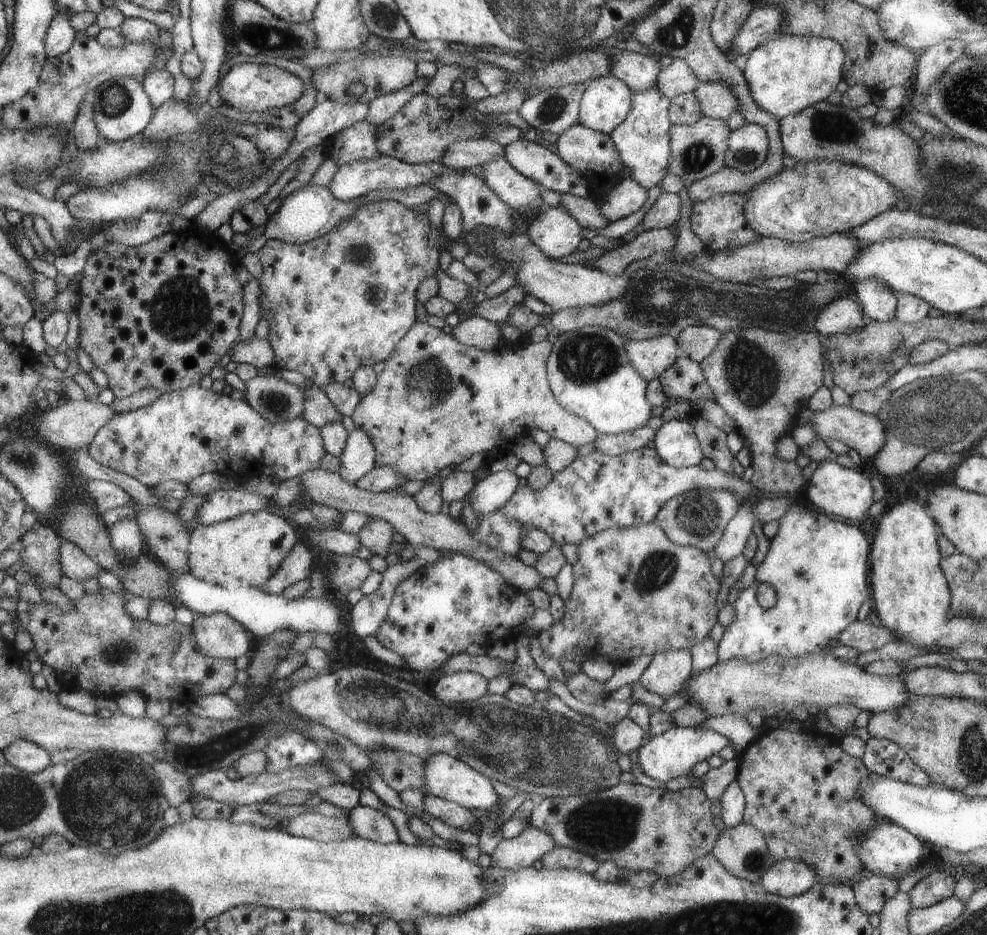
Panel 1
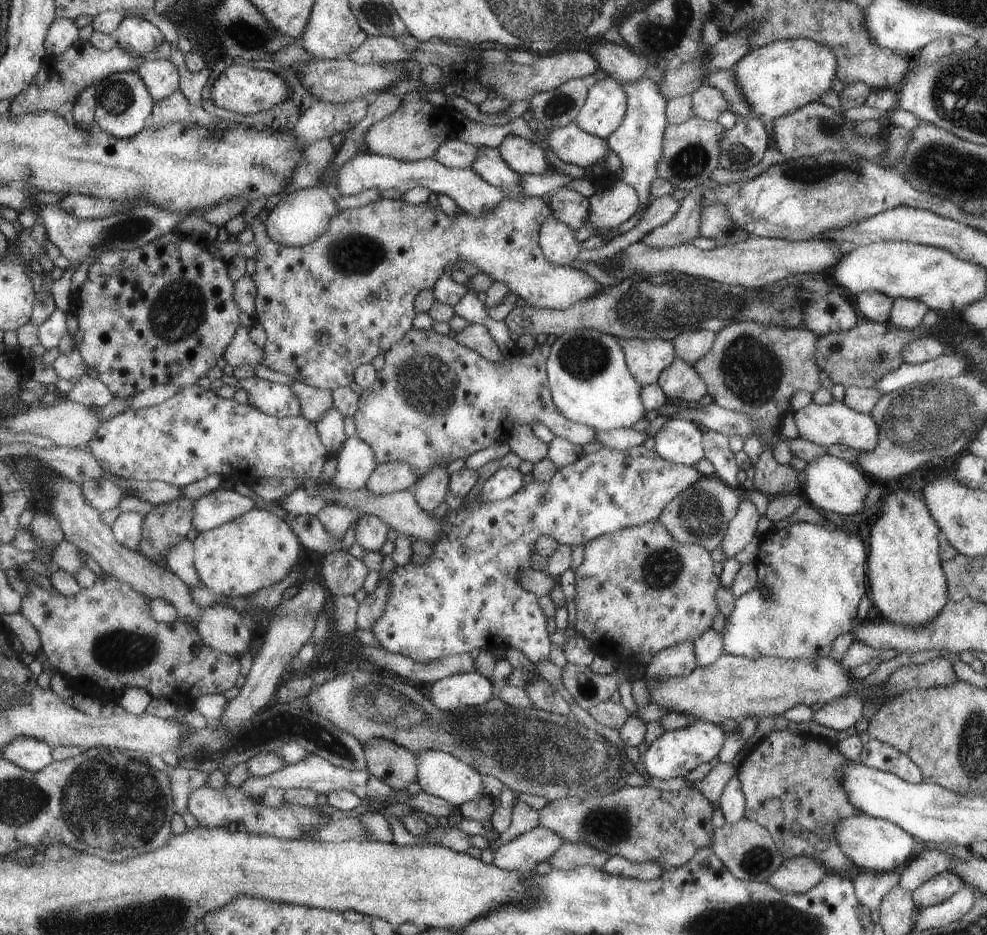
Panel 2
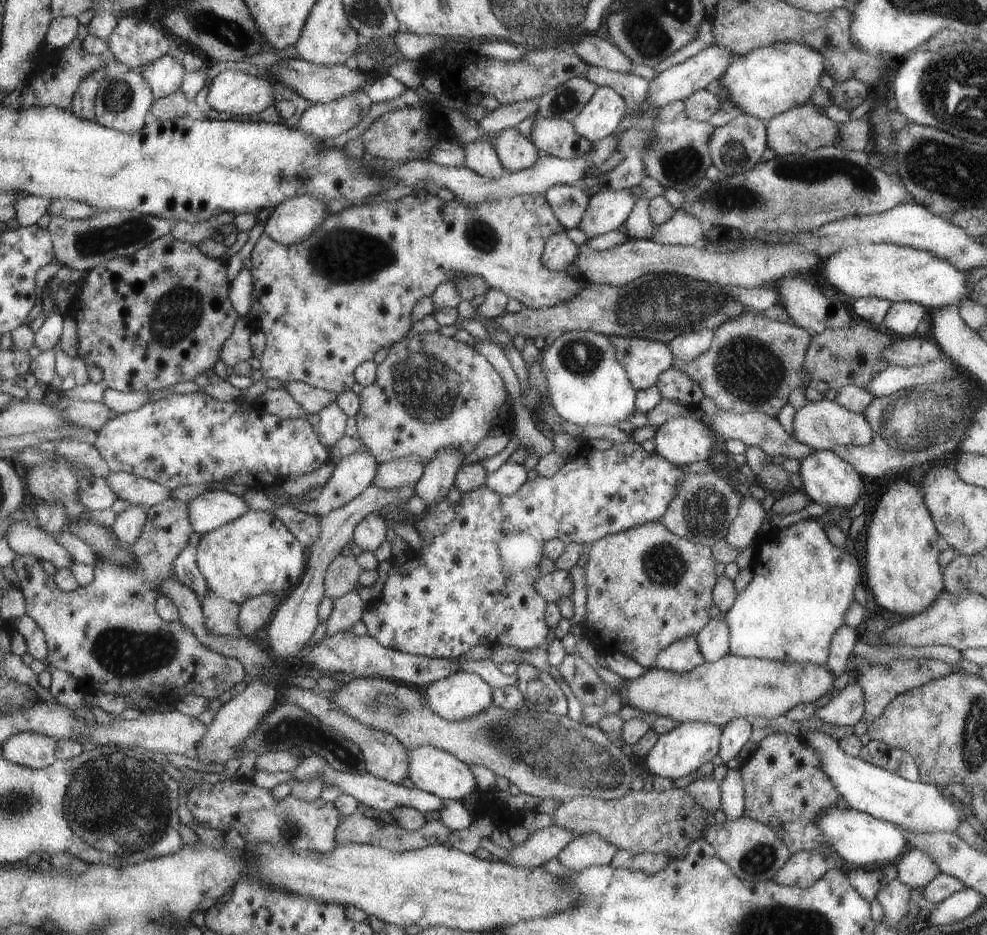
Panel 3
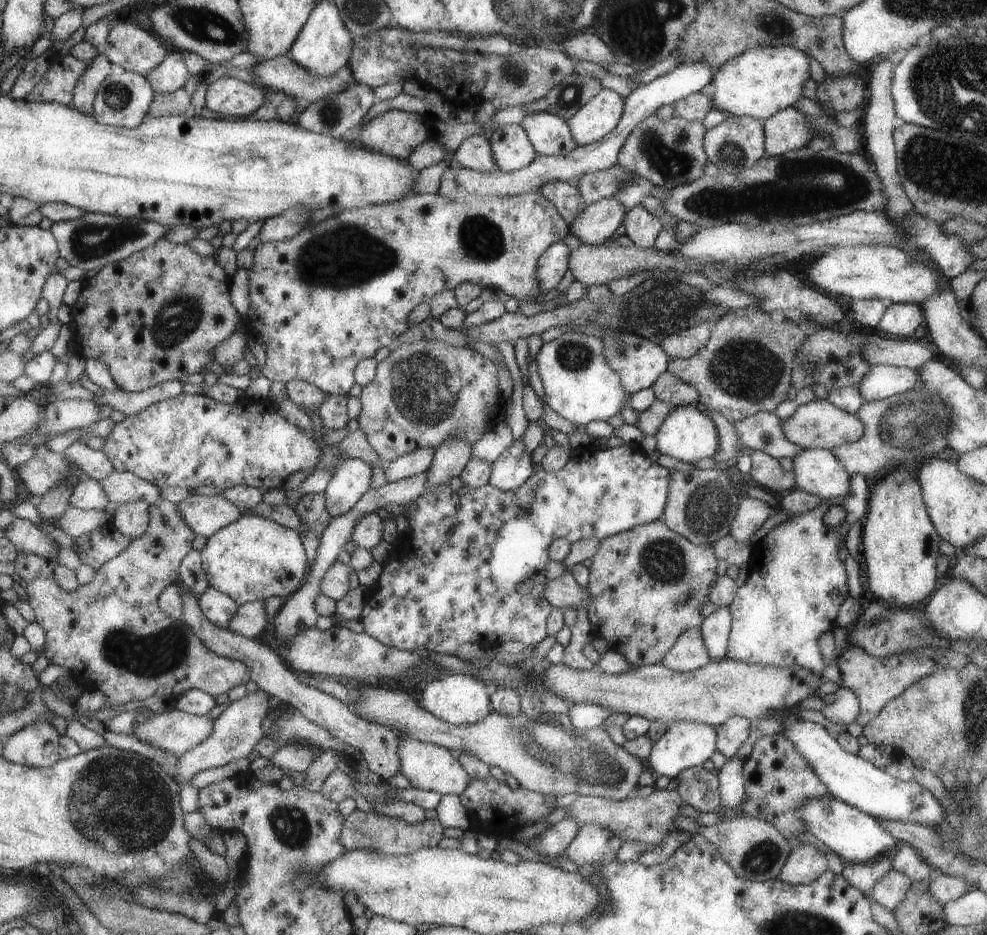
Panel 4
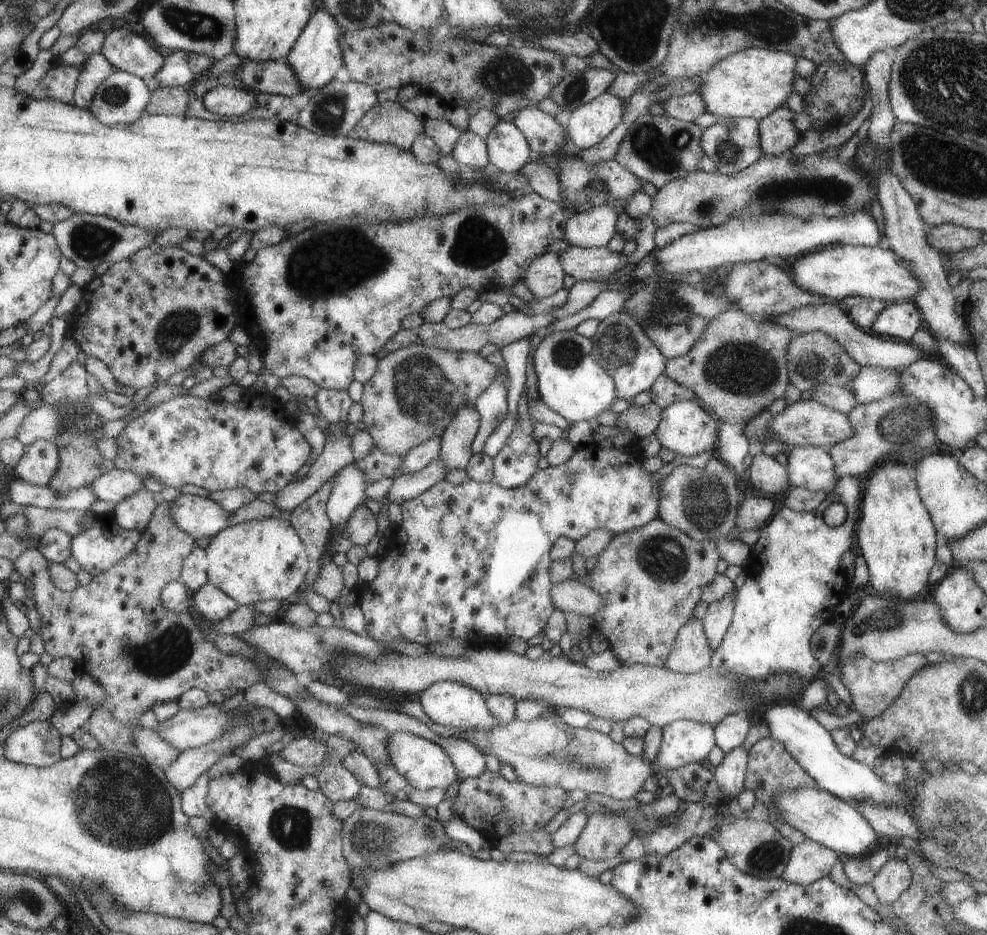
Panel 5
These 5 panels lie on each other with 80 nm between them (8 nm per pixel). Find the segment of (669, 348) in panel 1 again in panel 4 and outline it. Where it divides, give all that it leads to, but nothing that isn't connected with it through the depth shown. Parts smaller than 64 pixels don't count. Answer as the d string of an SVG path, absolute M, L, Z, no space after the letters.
M599 329L596 336L602 342L602 357L618 374L626 395L631 396L653 385L669 364L666 351L657 342L617 329Z

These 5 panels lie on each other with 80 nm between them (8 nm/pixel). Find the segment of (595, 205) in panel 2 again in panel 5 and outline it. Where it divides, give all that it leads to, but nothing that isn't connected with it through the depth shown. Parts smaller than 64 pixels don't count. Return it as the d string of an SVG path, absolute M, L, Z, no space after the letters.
M607 202L582 213L569 214L562 239L569 245L586 249L605 247L616 232L617 215Z

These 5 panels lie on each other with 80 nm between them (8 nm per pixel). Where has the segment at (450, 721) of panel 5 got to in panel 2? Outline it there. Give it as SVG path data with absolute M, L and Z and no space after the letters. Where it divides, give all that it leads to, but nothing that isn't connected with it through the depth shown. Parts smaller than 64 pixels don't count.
M479 672L457 673L435 681L431 700L447 714L485 704L491 699L491 684Z

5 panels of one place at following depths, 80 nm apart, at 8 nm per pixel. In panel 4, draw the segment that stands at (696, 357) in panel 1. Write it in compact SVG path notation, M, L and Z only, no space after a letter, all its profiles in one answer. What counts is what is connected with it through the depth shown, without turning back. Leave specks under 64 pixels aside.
M701 321L693 326L665 335L658 343L670 359L684 359L697 352L709 338L711 323Z

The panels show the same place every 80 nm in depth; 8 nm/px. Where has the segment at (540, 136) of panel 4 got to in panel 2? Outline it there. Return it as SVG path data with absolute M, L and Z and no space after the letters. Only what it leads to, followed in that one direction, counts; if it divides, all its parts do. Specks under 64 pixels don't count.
M574 120L563 126L545 129L545 133L544 140L539 143L553 151L561 162L578 167L600 161L608 150L606 139L579 130Z

